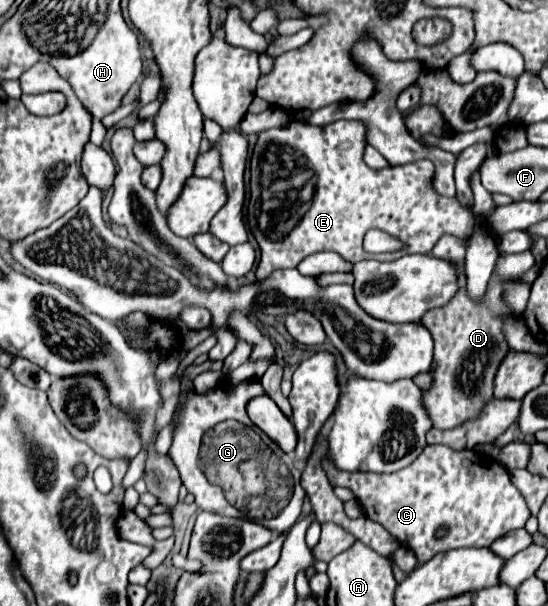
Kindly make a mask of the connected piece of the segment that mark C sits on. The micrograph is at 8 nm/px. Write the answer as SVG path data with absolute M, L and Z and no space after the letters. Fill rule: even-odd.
M428 445L414 463L396 473L336 473L328 459L322 461L328 479L336 487L348 487L358 497L364 507L366 517L384 525L384 529L398 539L402 545L410 547L418 559L418 563L430 561L432 555L456 549L456 547L490 547L492 541L506 535L512 529L520 529L526 525L530 517L530 509L522 497L522 493L512 485L508 471L490 455L482 451L454 451L444 445ZM438 529L446 529L444 537L438 537Z

